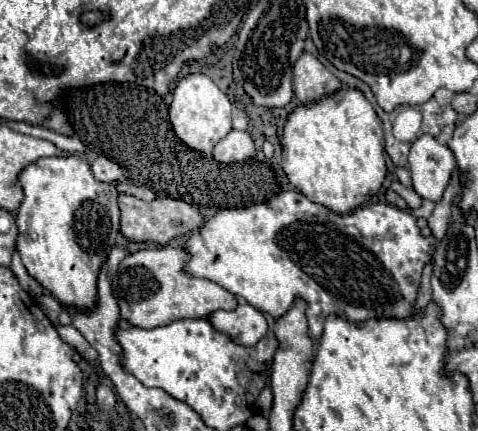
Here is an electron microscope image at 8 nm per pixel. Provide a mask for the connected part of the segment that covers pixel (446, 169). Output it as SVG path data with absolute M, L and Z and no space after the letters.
M421 135L409 153L409 171L413 189L427 201L441 201L445 187L451 181L455 157L447 145L437 143L429 135Z

